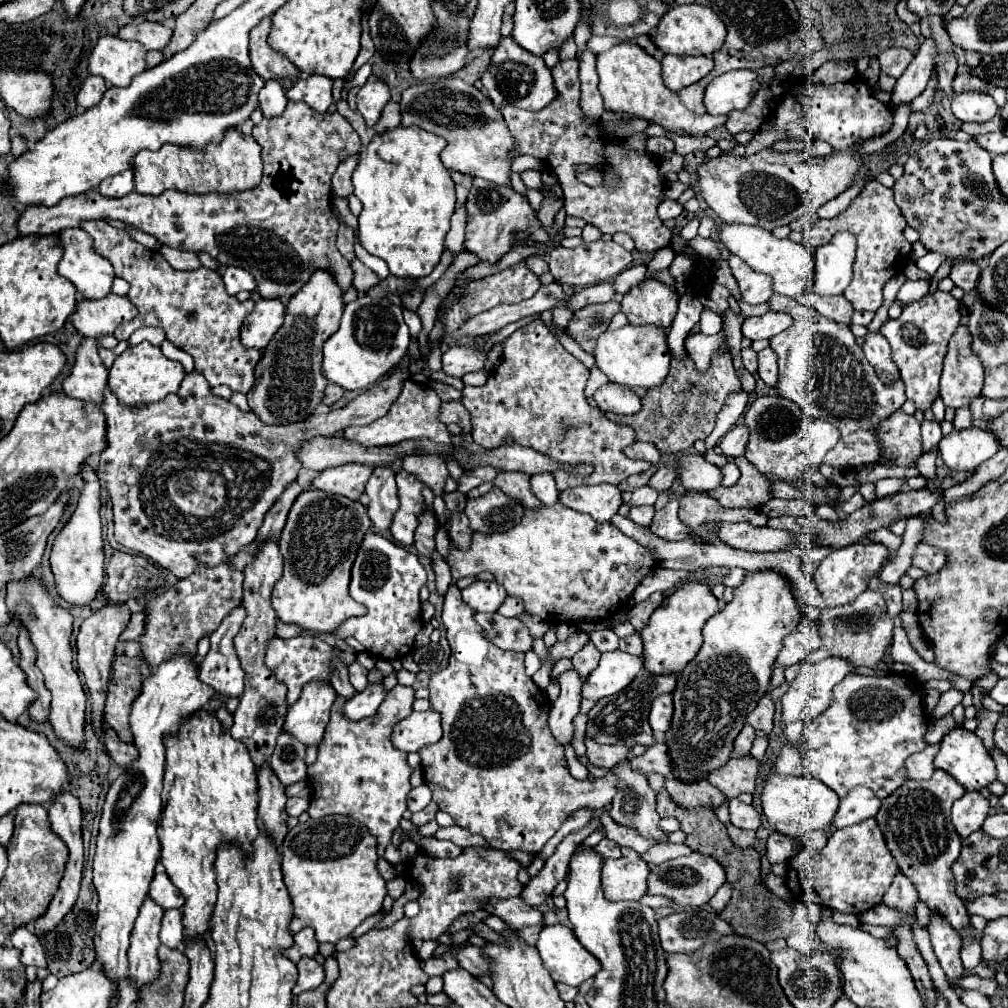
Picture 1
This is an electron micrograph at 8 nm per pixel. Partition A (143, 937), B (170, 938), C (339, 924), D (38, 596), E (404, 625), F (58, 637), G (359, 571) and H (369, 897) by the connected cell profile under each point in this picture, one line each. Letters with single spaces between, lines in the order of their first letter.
A
B
C H
D F
E G

